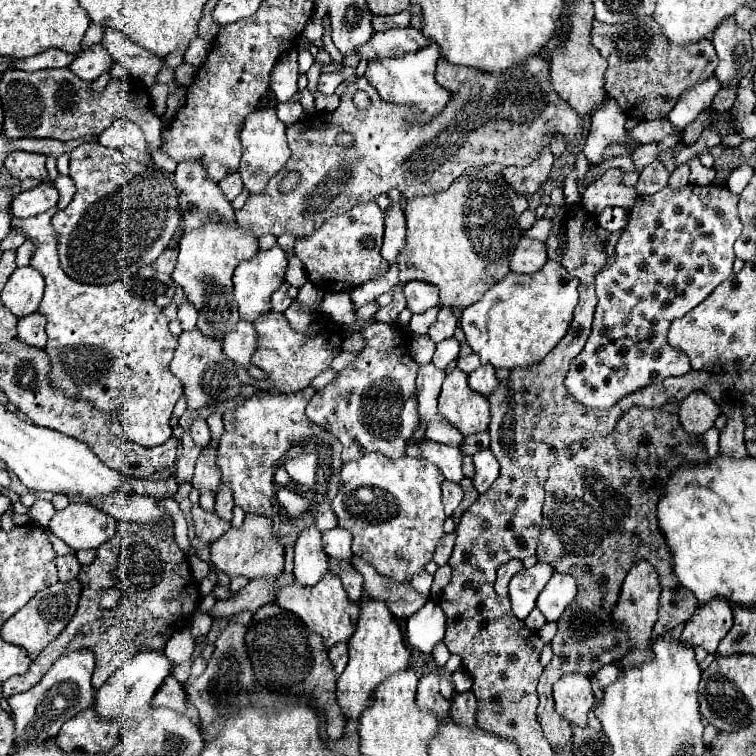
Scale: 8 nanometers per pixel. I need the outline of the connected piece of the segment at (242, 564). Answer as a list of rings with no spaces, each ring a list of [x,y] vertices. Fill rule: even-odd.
[[[248,513],[242,527],[230,527],[218,541],[210,545],[210,563],[224,571],[228,577],[244,575],[248,579],[276,575],[284,569],[284,549],[272,533],[272,519],[256,513]]]

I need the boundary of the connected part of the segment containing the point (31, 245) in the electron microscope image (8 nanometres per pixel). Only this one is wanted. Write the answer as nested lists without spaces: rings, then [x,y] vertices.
[[[26,241],[22,247],[18,247],[18,249],[16,249],[16,253],[18,253],[16,265],[18,265],[18,267],[20,267],[20,265],[28,265],[30,259],[32,259],[32,255],[34,255],[34,251],[36,251],[36,243],[34,243],[34,241]]]

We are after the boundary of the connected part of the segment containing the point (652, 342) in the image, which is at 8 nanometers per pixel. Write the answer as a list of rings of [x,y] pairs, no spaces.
[[[688,185],[680,191],[672,191],[670,187],[664,187],[662,191],[654,193],[654,195],[640,195],[628,215],[628,225],[626,229],[622,231],[618,243],[616,243],[616,253],[612,259],[608,259],[608,263],[600,269],[600,273],[596,275],[596,297],[598,297],[598,305],[596,305],[596,313],[594,313],[594,323],[592,323],[592,333],[584,345],[584,349],[580,351],[580,355],[572,361],[570,365],[570,371],[566,375],[566,387],[568,387],[568,393],[578,401],[582,403],[584,407],[592,407],[592,409],[608,409],[612,407],[618,399],[622,399],[624,395],[628,393],[634,393],[636,389],[640,387],[646,387],[650,383],[656,383],[656,381],[662,381],[666,377],[680,377],[680,375],[686,375],[692,367],[690,367],[690,361],[686,355],[682,355],[682,351],[678,347],[672,347],[668,343],[668,327],[674,319],[682,319],[688,311],[692,311],[698,303],[702,303],[720,283],[724,283],[728,277],[732,277],[732,263],[734,263],[734,241],[740,237],[740,231],[742,231],[742,223],[740,223],[740,217],[738,217],[738,195],[732,195],[728,191],[728,187],[720,187],[720,185],[706,185],[706,187],[700,187],[700,185]]]

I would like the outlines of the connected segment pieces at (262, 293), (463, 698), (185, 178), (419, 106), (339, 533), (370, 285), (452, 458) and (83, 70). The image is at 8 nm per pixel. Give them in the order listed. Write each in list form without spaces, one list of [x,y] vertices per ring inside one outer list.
[[[274,245],[272,249],[258,251],[252,259],[242,261],[236,267],[232,281],[234,281],[234,297],[236,297],[236,303],[238,303],[238,309],[240,309],[240,317],[242,319],[248,319],[252,323],[254,319],[260,317],[260,313],[270,311],[270,297],[284,283],[286,265],[288,265],[286,253],[278,245]]]
[[[472,691],[454,695],[452,705],[450,705],[450,715],[456,723],[464,723],[468,727],[474,727],[476,725],[476,713],[478,713],[478,707],[476,707],[476,699],[474,699]]]
[[[198,161],[178,163],[174,181],[180,191],[182,229],[196,229],[212,213],[234,221],[234,209],[230,201],[224,197],[218,183],[208,177]]]
[[[430,43],[428,47],[420,49],[418,53],[406,53],[406,55],[400,55],[400,57],[386,57],[386,59],[368,61],[368,69],[366,69],[364,77],[380,93],[382,99],[392,101],[392,103],[414,105],[416,107],[416,119],[428,121],[450,99],[448,91],[444,87],[440,87],[434,79],[438,57],[440,57],[440,47],[436,43]]]
[[[334,527],[330,531],[324,531],[322,533],[322,543],[324,543],[326,555],[330,555],[334,559],[340,559],[340,561],[350,561],[350,557],[352,557],[352,551],[350,551],[352,535],[350,535],[348,529]]]
[[[394,263],[394,265],[388,269],[386,275],[382,275],[382,277],[378,277],[378,279],[372,279],[372,281],[368,281],[368,283],[364,283],[364,285],[352,289],[352,291],[350,291],[350,297],[352,297],[352,301],[354,301],[354,307],[358,309],[358,307],[362,307],[364,303],[368,303],[370,299],[376,299],[376,297],[380,297],[382,293],[386,293],[386,291],[390,291],[392,287],[396,287],[396,285],[400,283],[400,281],[398,281],[398,275],[400,275],[400,269],[398,269],[398,263]]]
[[[422,439],[422,457],[436,463],[448,481],[460,483],[464,479],[462,451],[458,447],[450,447],[444,443],[434,443],[428,439]]]
[[[96,43],[96,45],[90,45],[88,49],[84,49],[70,65],[70,69],[80,77],[80,79],[86,79],[86,81],[94,81],[98,75],[102,75],[112,63],[112,57],[108,55],[108,51]]]

